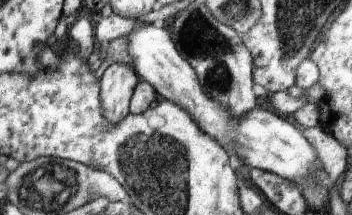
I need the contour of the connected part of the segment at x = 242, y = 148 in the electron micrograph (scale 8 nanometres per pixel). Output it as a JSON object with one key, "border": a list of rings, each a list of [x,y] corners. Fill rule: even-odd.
{"border":[[[142,24],[140,27],[132,31],[128,36],[129,55],[132,57],[133,69],[137,72],[138,78],[148,82],[157,94],[183,108],[193,119],[197,125],[208,135],[211,136],[234,160],[241,161],[250,169],[262,169],[274,174],[280,175],[283,179],[289,180],[291,183],[315,183],[322,179],[319,178],[319,172],[324,171],[322,164],[317,160],[317,154],[314,147],[305,139],[302,129],[299,128],[291,119],[286,116],[278,115],[269,107],[256,106],[246,115],[235,117],[224,105],[217,103],[216,99],[210,98],[201,87],[197,74],[188,64],[187,60],[176,50],[171,34],[168,32],[167,26],[157,28],[152,24]]]}

